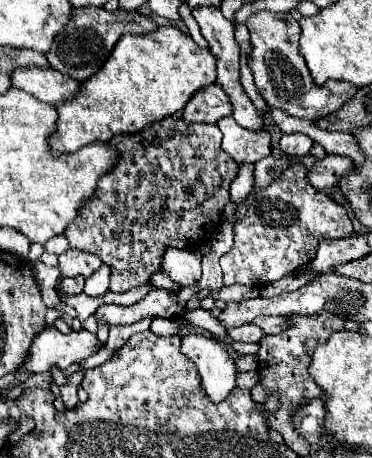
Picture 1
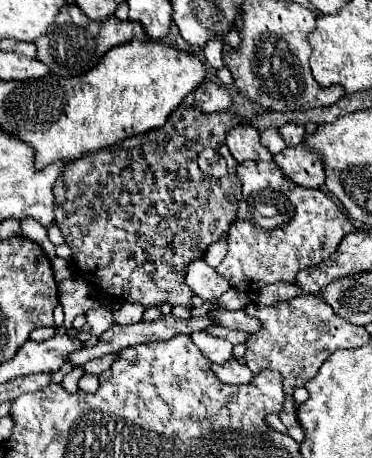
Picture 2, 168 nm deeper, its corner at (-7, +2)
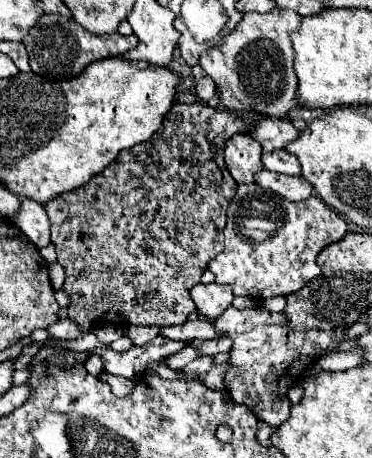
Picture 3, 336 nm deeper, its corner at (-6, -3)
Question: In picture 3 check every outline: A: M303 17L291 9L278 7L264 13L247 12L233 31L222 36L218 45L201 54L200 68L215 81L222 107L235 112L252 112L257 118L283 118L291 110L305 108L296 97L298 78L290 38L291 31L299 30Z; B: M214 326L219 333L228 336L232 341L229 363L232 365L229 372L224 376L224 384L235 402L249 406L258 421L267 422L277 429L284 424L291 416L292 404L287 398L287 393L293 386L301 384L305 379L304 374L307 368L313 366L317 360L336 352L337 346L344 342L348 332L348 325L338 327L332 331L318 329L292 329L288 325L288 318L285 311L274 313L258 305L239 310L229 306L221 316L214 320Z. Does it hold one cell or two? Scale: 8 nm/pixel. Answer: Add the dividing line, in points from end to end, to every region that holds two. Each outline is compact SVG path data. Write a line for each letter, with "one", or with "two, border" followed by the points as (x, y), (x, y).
A: one
B: one

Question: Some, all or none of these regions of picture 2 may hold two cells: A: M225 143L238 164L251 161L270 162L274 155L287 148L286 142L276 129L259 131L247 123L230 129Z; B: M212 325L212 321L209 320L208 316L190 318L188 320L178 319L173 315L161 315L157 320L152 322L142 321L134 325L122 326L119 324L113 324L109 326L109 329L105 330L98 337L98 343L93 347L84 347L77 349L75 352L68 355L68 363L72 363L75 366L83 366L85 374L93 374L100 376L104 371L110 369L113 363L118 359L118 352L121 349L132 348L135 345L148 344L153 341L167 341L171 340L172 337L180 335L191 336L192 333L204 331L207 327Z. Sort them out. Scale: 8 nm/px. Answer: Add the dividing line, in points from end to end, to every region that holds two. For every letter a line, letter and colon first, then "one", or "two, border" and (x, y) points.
A: two, border (260, 131), (258, 133), (260, 143), (273, 155)
B: two, border (117, 353), (111, 352), (97, 358), (91, 358), (82, 365)

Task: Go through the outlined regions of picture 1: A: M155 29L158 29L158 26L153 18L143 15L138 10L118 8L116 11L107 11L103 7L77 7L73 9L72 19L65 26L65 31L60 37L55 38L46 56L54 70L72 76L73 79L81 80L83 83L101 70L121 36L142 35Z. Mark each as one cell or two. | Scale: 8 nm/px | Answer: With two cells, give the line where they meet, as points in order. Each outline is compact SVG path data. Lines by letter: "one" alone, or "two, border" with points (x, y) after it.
A: one

